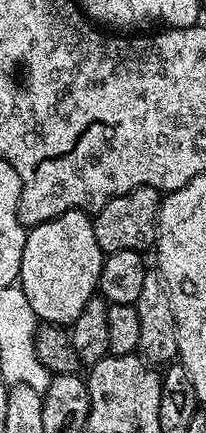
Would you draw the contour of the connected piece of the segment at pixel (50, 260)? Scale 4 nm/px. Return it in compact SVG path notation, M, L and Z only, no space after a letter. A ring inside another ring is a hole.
M77 210L27 229L18 287L26 294L37 321L70 326L82 314L82 306L97 295L106 253L94 238L92 222L89 213Z

